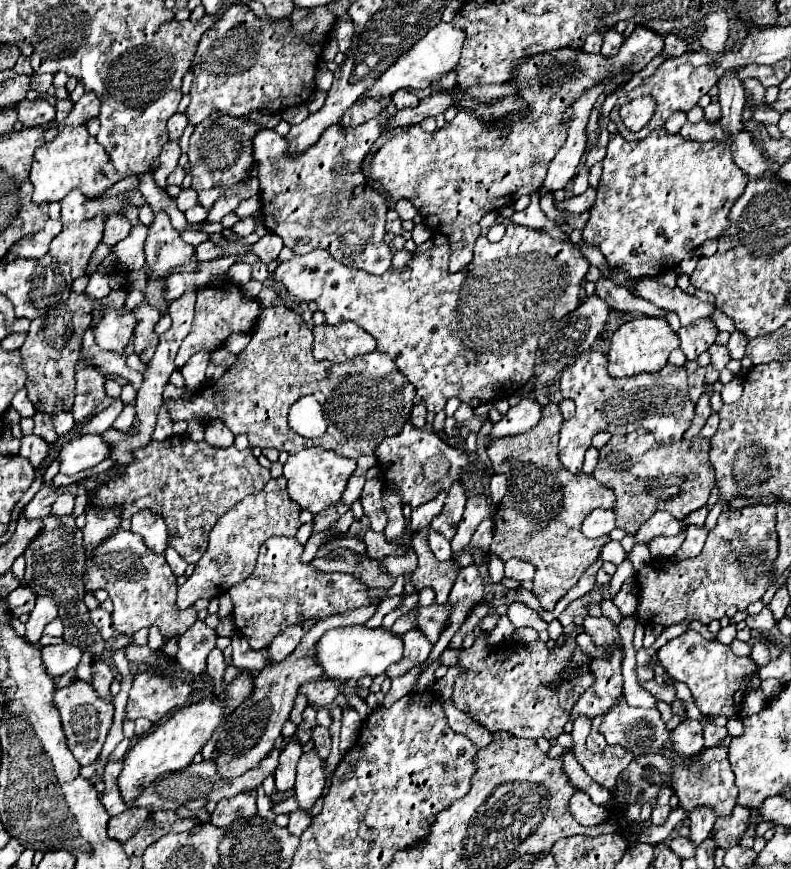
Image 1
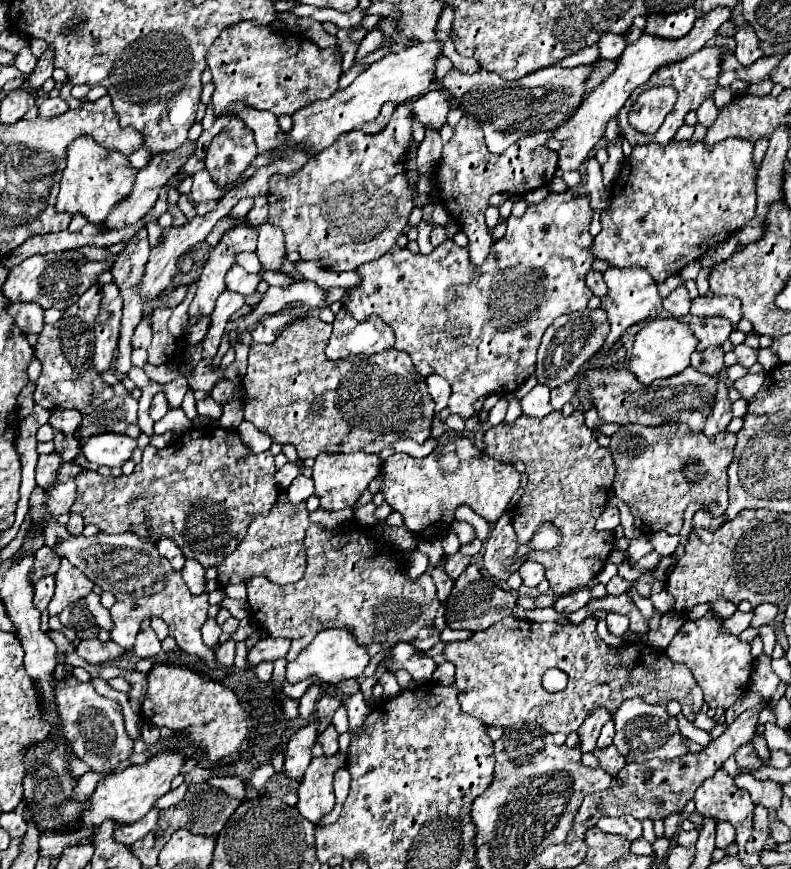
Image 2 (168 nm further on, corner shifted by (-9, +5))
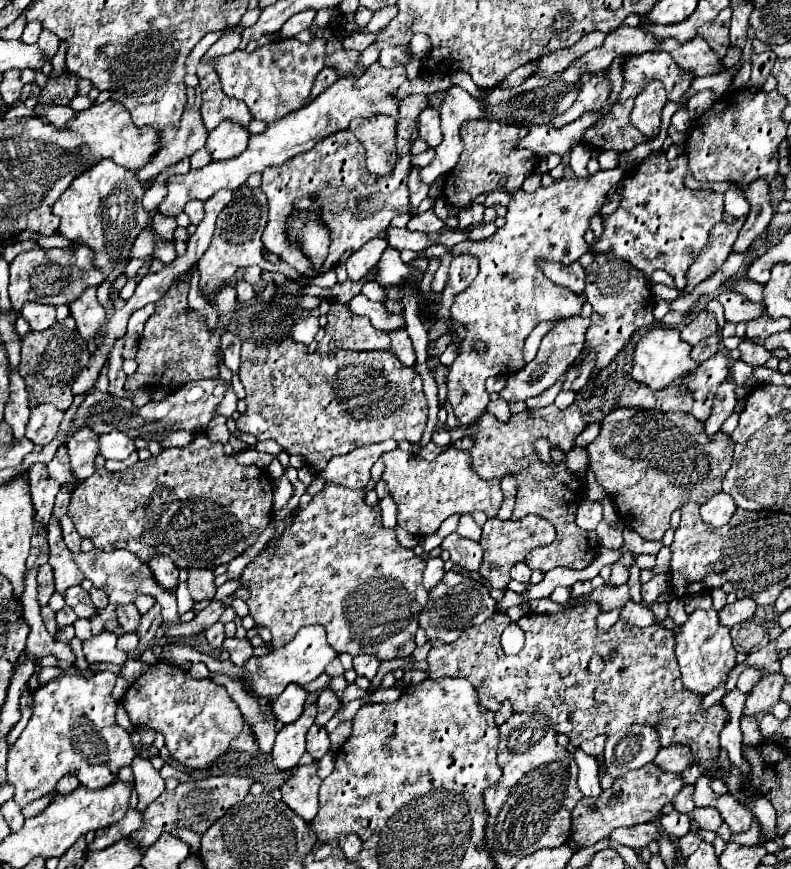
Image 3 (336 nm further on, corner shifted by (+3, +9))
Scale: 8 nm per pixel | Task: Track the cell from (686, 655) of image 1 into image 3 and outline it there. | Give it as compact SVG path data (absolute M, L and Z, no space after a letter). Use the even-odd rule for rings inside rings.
M695 610L693 614L689 614L689 620L681 626L681 630L677 632L677 662L683 674L683 684L685 688L689 688L695 694L709 694L711 690L715 690L717 686L725 684L727 674L733 670L735 662L735 648L731 642L731 634L729 628L723 626L717 618L717 612L711 610Z

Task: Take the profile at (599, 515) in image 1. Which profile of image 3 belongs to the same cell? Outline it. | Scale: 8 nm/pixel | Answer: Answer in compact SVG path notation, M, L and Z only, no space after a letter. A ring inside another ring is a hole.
M583 500L579 510L577 510L577 516L575 516L575 524L583 530L595 530L597 524L601 522L603 518L603 508L599 502L589 502L589 500Z

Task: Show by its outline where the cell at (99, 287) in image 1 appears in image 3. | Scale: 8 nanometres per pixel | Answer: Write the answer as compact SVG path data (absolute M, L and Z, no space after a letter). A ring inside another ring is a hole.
M87 288L73 304L69 304L69 310L77 322L77 332L85 340L97 338L99 330L107 322L105 308L97 300L97 288Z

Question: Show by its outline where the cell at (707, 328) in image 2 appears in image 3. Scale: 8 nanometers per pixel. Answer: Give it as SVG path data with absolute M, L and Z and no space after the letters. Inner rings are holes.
M707 310L699 312L695 320L691 320L687 326L683 326L681 332L681 340L689 342L691 346L695 346L697 342L713 336L717 332L717 320L715 316L711 316Z

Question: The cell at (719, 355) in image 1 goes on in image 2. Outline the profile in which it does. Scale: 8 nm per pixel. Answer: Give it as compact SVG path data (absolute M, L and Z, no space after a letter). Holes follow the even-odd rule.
M745 344L733 346L733 352L735 352L735 356L737 356L737 364L741 364L741 366L745 366L745 368L753 366L755 360L757 360L757 350L753 350L753 348L745 346Z

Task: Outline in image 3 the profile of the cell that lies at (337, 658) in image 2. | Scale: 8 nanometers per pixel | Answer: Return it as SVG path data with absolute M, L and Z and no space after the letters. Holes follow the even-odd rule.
M305 626L297 632L297 636L285 644L283 648L271 650L265 656L251 656L245 664L243 664L243 680L249 682L251 692L255 696L267 696L267 698L275 698L279 696L289 684L299 684L305 686L311 680L315 680L319 674L325 672L325 666L329 662L333 662L337 658L337 652L327 644L325 640L325 628L323 626Z

